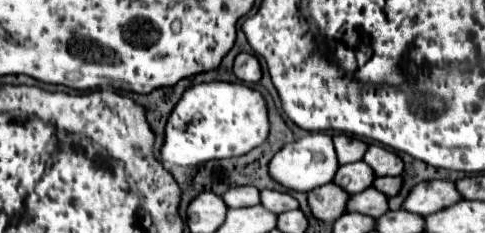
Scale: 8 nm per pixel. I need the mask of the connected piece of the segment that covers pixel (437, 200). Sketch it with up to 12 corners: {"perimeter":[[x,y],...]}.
{"perimeter":[[435,179],[413,187],[403,207],[427,217],[463,197],[455,183]]}

